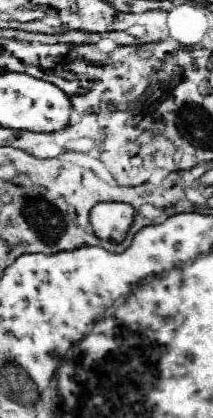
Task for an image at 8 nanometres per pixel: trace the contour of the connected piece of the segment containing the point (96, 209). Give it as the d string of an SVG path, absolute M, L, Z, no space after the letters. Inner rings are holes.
M99 202L91 208L89 222L101 240L121 242L133 222L135 210L123 202Z

